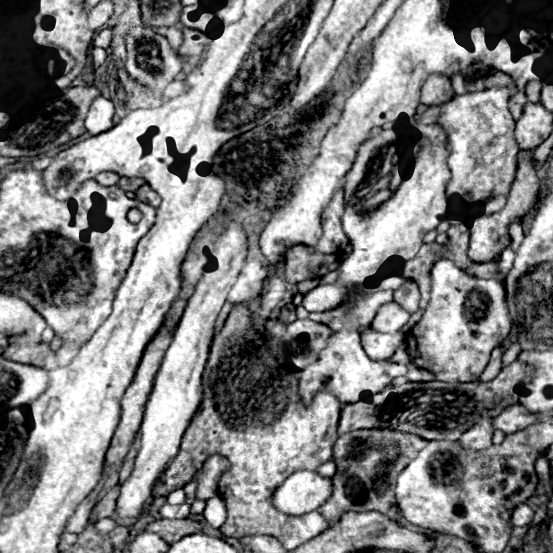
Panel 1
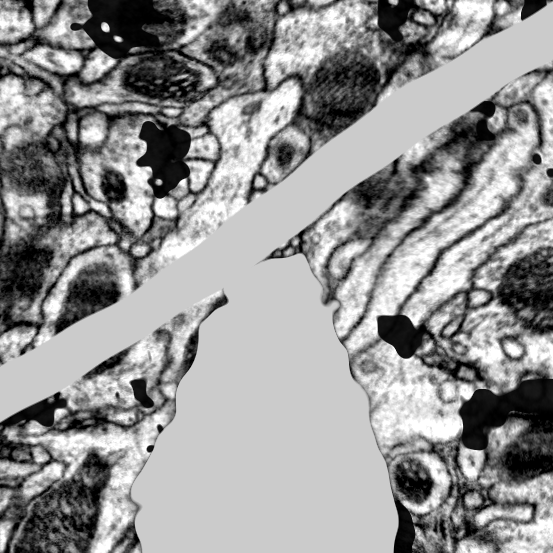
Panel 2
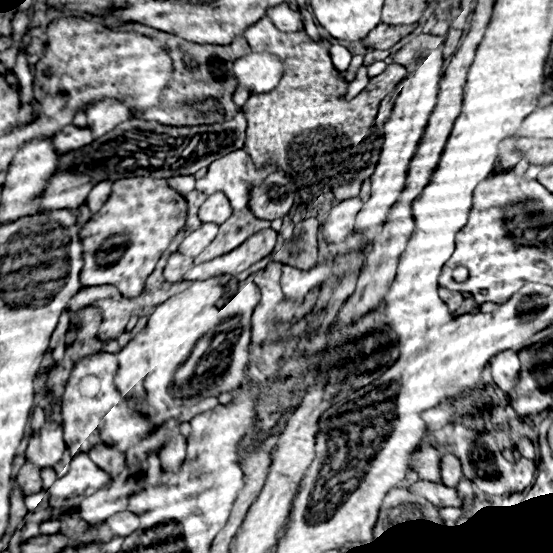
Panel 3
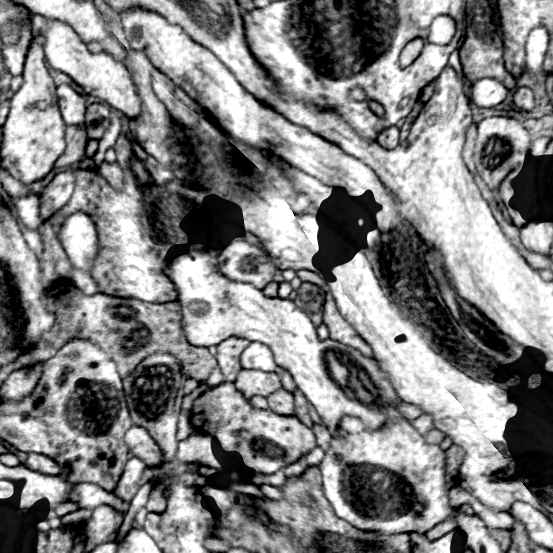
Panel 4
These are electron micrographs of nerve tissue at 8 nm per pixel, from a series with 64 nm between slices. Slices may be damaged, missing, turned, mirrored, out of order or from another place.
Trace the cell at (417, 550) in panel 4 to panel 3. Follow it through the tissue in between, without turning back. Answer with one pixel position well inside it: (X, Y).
(45, 450)

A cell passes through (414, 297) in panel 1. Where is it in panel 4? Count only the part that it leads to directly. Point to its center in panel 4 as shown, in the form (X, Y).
(249, 382)

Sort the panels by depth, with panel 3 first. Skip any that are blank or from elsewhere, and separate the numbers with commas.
3, 1, 2, 4

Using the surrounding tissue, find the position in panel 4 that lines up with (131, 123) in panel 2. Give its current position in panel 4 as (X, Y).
(199, 416)

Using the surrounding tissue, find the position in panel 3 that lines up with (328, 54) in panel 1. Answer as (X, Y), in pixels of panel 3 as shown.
(287, 465)

